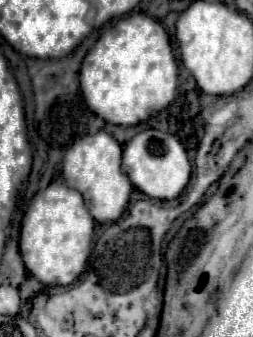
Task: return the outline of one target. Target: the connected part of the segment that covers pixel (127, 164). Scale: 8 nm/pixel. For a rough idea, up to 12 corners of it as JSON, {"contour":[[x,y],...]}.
{"contour":[[146,129],[124,145],[122,171],[152,199],[190,181],[182,143]]}

